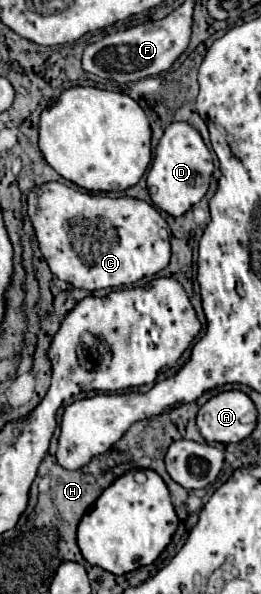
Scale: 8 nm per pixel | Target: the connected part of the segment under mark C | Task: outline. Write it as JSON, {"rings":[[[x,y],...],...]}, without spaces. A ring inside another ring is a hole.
{"rings":[[[50,181],[34,187],[28,193],[28,217],[38,237],[40,253],[44,255],[50,271],[58,279],[86,291],[132,285],[142,277],[156,275],[170,261],[170,227],[164,217],[154,209],[154,205],[142,199],[108,197],[80,191],[58,181]]]}

